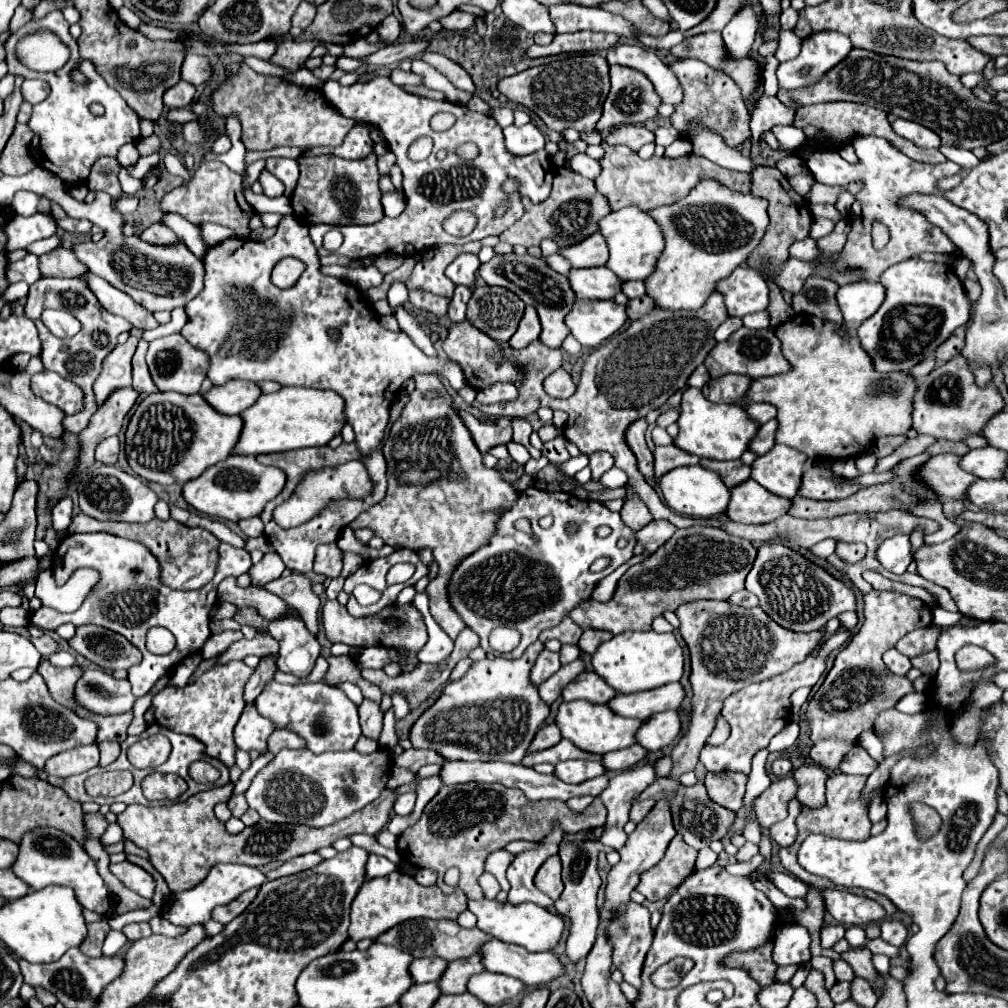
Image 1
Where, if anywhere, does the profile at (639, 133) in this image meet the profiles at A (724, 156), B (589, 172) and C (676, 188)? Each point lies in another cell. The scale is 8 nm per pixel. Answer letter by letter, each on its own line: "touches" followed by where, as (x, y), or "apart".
A: apart
B: apart
C: touches (620, 144)

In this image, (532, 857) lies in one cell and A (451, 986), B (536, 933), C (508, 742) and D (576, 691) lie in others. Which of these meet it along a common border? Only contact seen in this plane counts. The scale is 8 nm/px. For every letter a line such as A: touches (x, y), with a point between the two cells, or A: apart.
A: apart
B: touches (529, 901)
C: apart
D: apart

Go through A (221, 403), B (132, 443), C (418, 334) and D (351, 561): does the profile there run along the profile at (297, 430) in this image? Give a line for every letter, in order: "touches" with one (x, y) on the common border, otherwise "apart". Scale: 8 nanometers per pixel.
A: touches (254, 404)
B: touches (240, 432)
C: apart
D: apart

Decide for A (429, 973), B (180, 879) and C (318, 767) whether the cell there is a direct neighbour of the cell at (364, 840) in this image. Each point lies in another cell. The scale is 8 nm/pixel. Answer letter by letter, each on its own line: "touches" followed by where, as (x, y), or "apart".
A: apart
B: touches (362, 833)
C: apart

